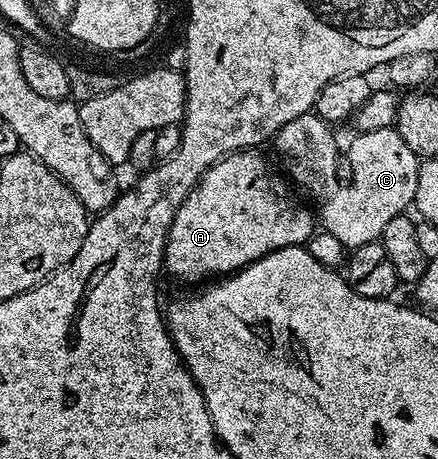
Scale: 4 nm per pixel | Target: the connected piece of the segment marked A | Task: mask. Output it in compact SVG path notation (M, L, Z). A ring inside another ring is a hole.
M251 149L235 151L231 155L226 155L224 159L218 159L199 178L199 183L191 190L189 197L185 197L185 201L173 217L173 225L169 229L167 244L163 250L163 266L166 274L172 280L175 278L183 283L202 284L216 277L233 275L248 267L250 263L256 263L261 257L281 250L282 247L306 244L308 242L306 239L314 233L315 227L317 231L316 220L312 212L310 215L291 196L292 188L288 180L278 170L276 171L259 156L259 153Z

